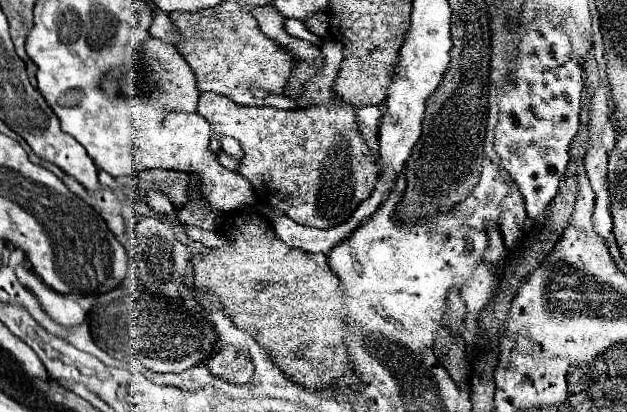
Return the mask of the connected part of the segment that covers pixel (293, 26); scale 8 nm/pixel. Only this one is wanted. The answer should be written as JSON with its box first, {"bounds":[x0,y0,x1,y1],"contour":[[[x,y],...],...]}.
{"bounds":[285,19,321,45],"contour":[[[285,19],[285,29],[287,29],[289,35],[299,37],[299,39],[303,39],[303,41],[309,41],[309,43],[313,43],[313,45],[317,45],[317,43],[321,41],[317,35],[313,35],[313,33],[311,33],[301,21],[297,21],[297,19]]]}

